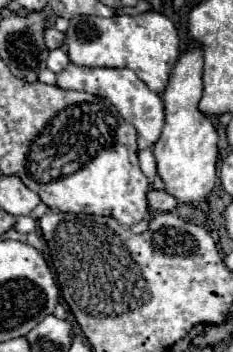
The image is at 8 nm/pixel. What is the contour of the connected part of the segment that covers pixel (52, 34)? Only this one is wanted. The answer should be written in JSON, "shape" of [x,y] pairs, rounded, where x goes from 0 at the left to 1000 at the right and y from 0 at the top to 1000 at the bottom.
{"shape":[[[240,74],[197,80],[197,131],[206,131],[215,142],[258,136],[258,131],[275,125],[275,114],[283,114],[283,97],[275,97],[275,91],[258,91]]]}

